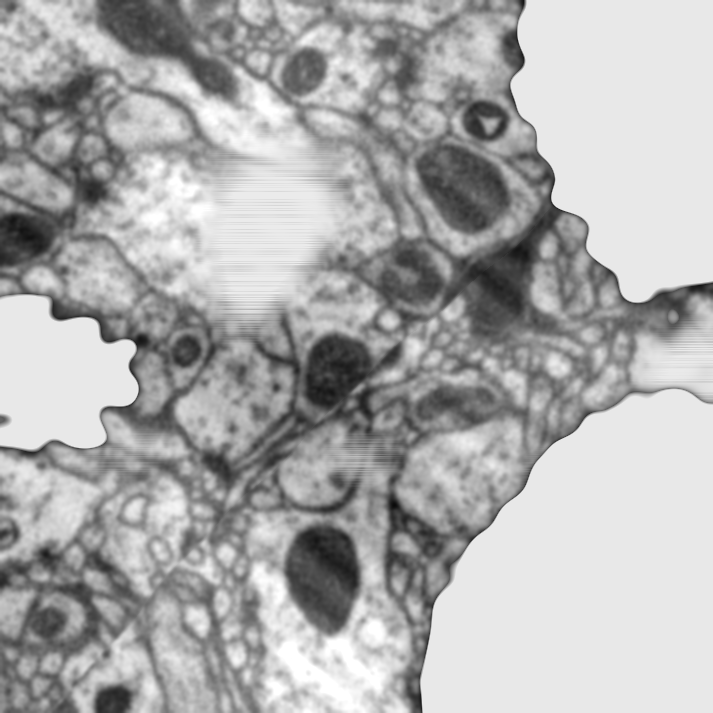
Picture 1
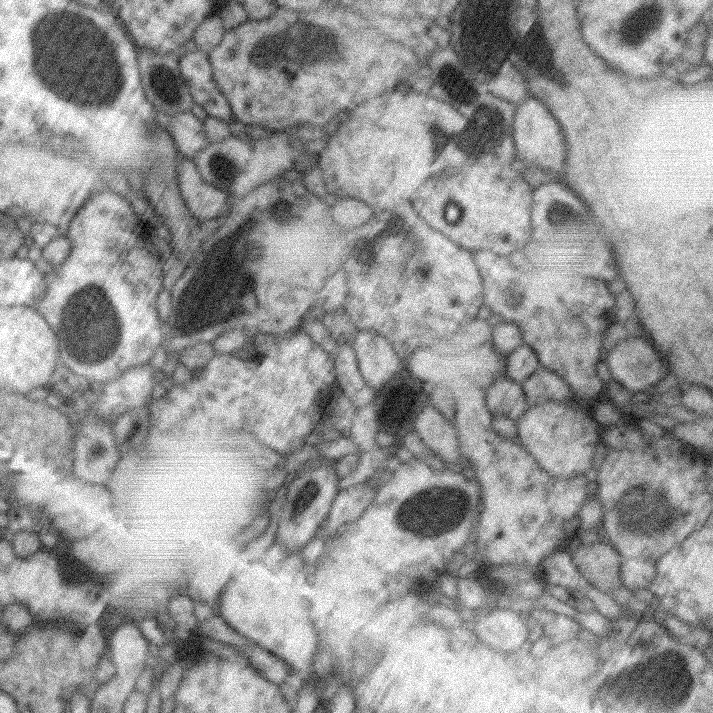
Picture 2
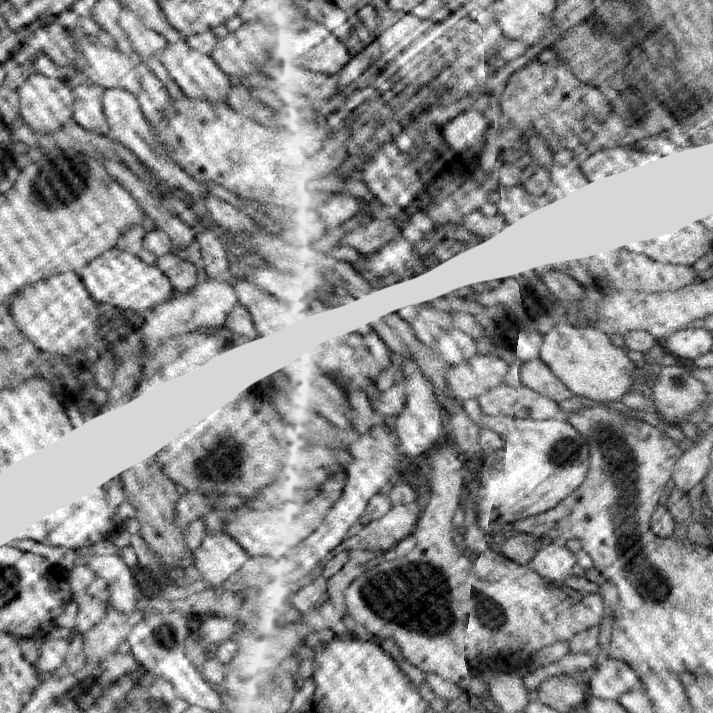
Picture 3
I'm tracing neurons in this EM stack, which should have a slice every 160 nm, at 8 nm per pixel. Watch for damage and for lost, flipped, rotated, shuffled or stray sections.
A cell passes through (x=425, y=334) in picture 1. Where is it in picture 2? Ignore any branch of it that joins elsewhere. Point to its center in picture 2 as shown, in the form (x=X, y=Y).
(x=274, y=385)

